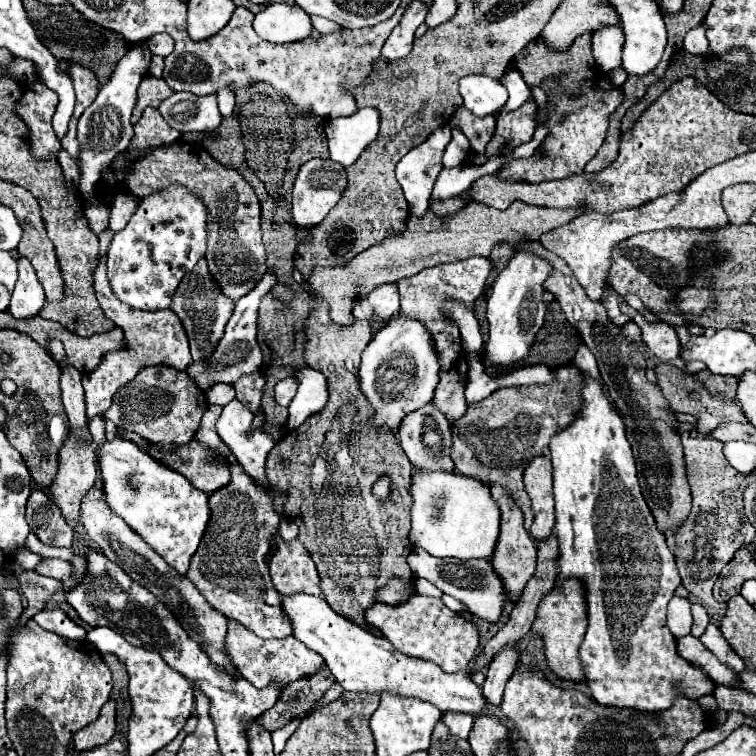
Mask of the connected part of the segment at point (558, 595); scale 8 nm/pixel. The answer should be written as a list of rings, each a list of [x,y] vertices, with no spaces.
[[[566,578],[564,584],[556,584],[550,594],[546,594],[536,610],[536,620],[532,624],[532,632],[536,632],[544,640],[544,656],[548,668],[564,680],[584,680],[584,666],[578,656],[578,648],[586,634],[586,590],[584,584],[576,578]]]

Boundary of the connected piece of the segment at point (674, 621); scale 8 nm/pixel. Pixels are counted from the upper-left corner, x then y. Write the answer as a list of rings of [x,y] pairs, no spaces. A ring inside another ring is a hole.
[[[674,596],[668,604],[668,628],[676,638],[688,636],[692,628],[692,614],[688,598]]]

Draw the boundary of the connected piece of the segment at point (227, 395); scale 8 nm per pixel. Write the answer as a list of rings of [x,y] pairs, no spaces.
[[[216,384],[214,388],[210,388],[206,392],[206,396],[208,396],[210,404],[218,404],[218,406],[224,406],[224,404],[228,404],[228,402],[232,402],[236,398],[234,388],[228,386],[228,384]]]

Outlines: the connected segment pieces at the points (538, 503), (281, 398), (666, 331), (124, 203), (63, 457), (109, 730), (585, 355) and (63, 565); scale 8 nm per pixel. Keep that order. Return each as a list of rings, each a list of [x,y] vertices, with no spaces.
[[[536,456],[524,470],[526,492],[532,500],[534,524],[530,534],[536,540],[550,536],[554,528],[554,496],[552,496],[552,466],[546,456]]]
[[[286,378],[286,380],[280,380],[274,388],[274,400],[276,404],[280,406],[288,406],[292,402],[296,394],[296,380],[294,378]]]
[[[620,302],[620,310],[634,318],[634,322],[642,330],[642,340],[650,346],[650,350],[662,360],[662,362],[674,362],[680,354],[680,342],[676,336],[676,330],[664,322],[650,322],[640,312],[632,310],[624,302]]]
[[[116,196],[112,208],[110,208],[110,222],[108,222],[108,230],[118,232],[120,228],[124,228],[124,224],[128,224],[134,208],[138,204],[138,198],[134,196]]]
[[[68,432],[66,442],[60,448],[60,456],[58,456],[58,474],[56,480],[46,488],[48,498],[60,508],[62,516],[66,522],[72,522],[78,518],[80,512],[80,500],[84,496],[84,492],[88,492],[88,488],[92,488],[94,480],[98,478],[98,468],[96,468],[96,454],[94,454],[94,446],[92,444],[84,444],[80,438],[76,438],[72,432]]]
[[[108,700],[102,706],[100,716],[92,724],[88,724],[88,728],[78,730],[72,736],[72,740],[74,740],[76,750],[84,752],[84,750],[90,750],[90,748],[110,742],[110,738],[114,736],[114,730],[116,730],[116,702]]]
[[[580,344],[578,352],[576,352],[576,358],[574,358],[574,364],[576,364],[582,372],[588,372],[588,376],[596,376],[596,380],[600,380],[598,366],[596,366],[596,360],[594,360],[594,354],[588,350],[588,346]]]
[[[56,558],[38,562],[35,571],[40,575],[56,578],[56,580],[64,580],[72,576],[72,566],[66,560]]]

